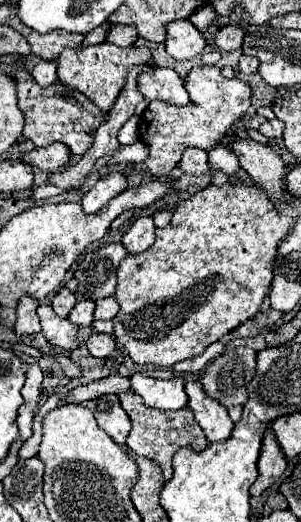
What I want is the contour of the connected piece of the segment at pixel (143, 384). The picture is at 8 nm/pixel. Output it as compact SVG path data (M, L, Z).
M144 374L130 376L130 390L144 398L144 404L160 410L180 410L188 404L188 396L184 392L184 378L176 376L170 380L160 380Z

